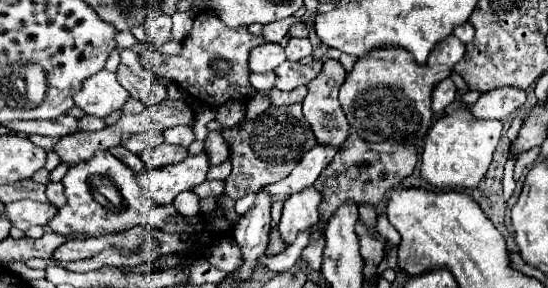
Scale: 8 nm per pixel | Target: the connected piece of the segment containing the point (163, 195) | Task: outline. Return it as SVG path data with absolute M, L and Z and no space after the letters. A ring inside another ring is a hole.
M207 151L197 155L189 155L181 163L167 165L155 171L145 171L139 175L139 183L147 197L151 197L159 205L171 205L173 199L181 191L189 191L195 185L203 183L209 171L209 157Z

